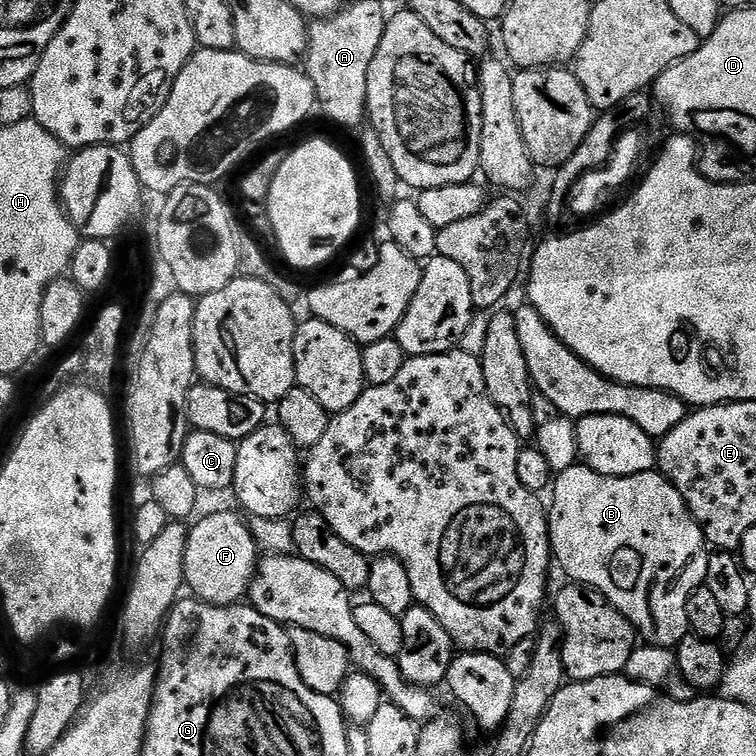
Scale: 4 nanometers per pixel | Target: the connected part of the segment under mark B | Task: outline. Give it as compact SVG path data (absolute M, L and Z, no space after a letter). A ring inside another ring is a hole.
M578 462L555 477L551 496L552 508L550 504L547 509L548 539L555 563L560 563L567 579L601 592L632 623L641 641L670 649L681 644L690 634L688 599L704 584L710 545L672 481L659 470L633 476L607 476Z

